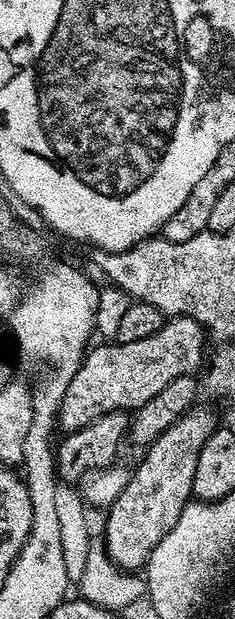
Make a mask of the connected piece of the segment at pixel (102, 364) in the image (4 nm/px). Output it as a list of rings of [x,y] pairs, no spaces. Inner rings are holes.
[[[176,316],[165,321],[163,328],[154,332],[154,336],[146,336],[146,340],[130,344],[113,341],[112,346],[93,345],[68,381],[60,401],[59,429],[61,426],[64,432],[81,430],[107,414],[134,412],[146,404],[146,400],[158,396],[170,380],[177,376],[195,375],[200,361],[201,366],[205,361],[204,342],[204,327],[190,317]]]

